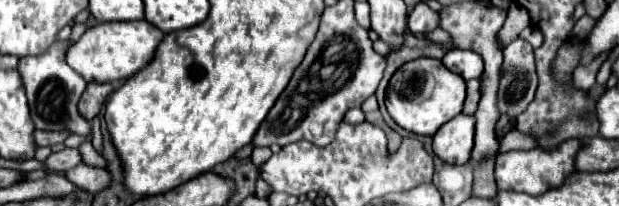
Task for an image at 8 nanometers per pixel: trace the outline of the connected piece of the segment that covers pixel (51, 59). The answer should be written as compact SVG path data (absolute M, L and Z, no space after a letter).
M56 41L46 53L38 57L22 57L18 63L18 71L28 95L30 115L36 129L68 131L72 135L92 135L90 123L78 111L78 101L86 89L86 81L66 63L68 47L68 41Z

